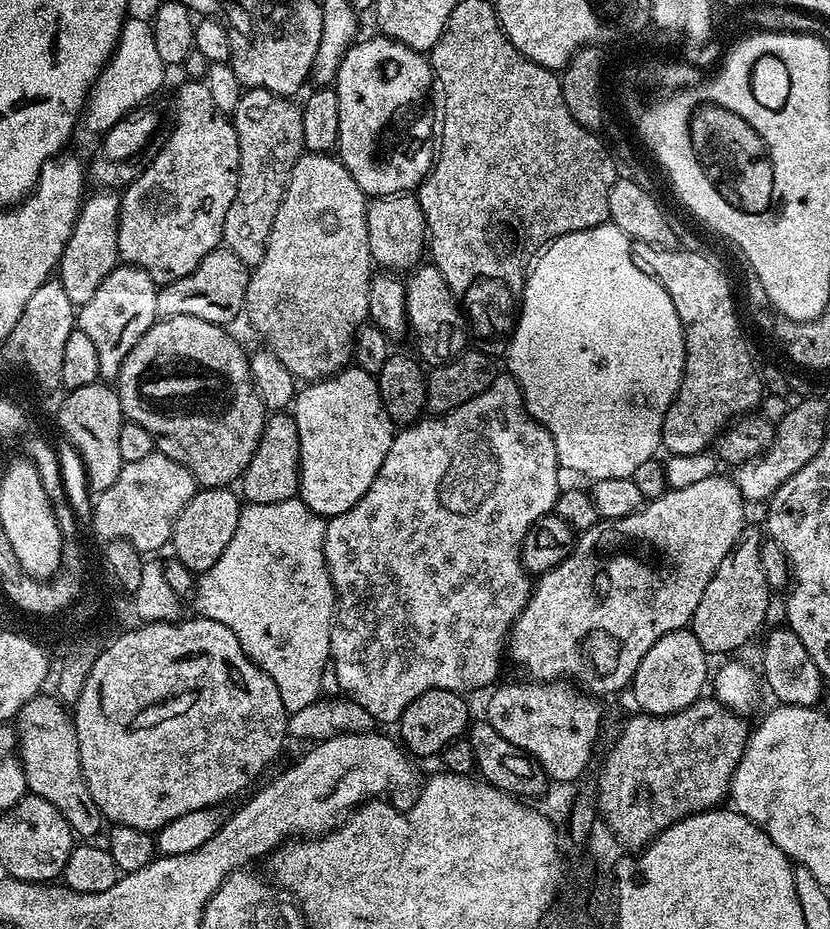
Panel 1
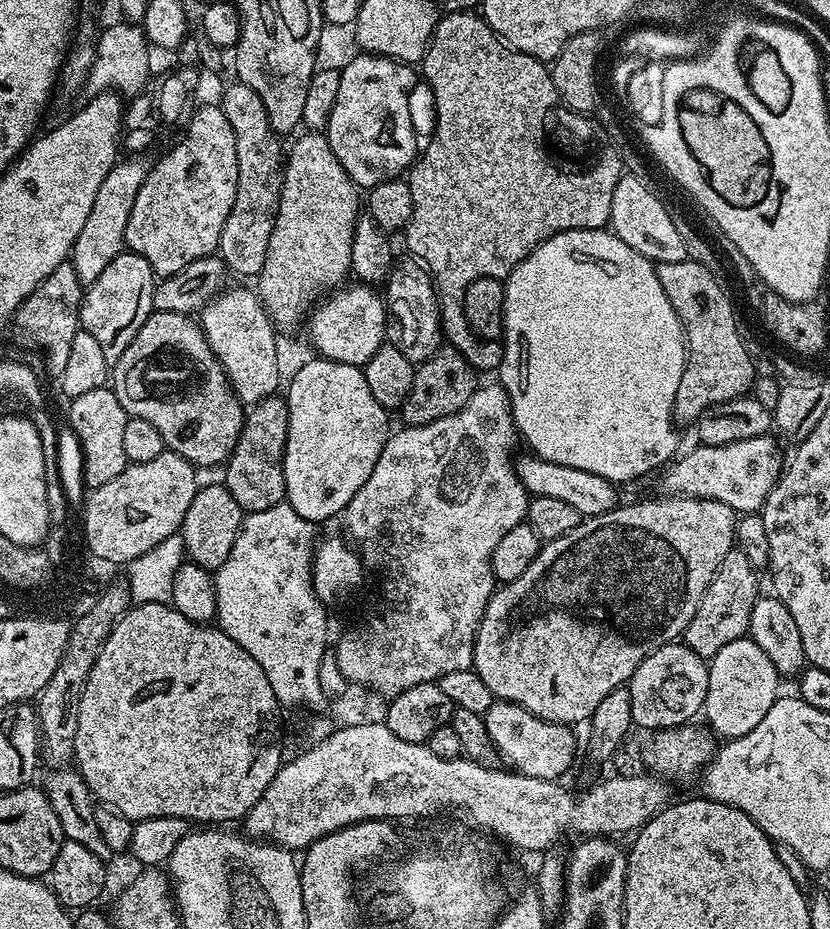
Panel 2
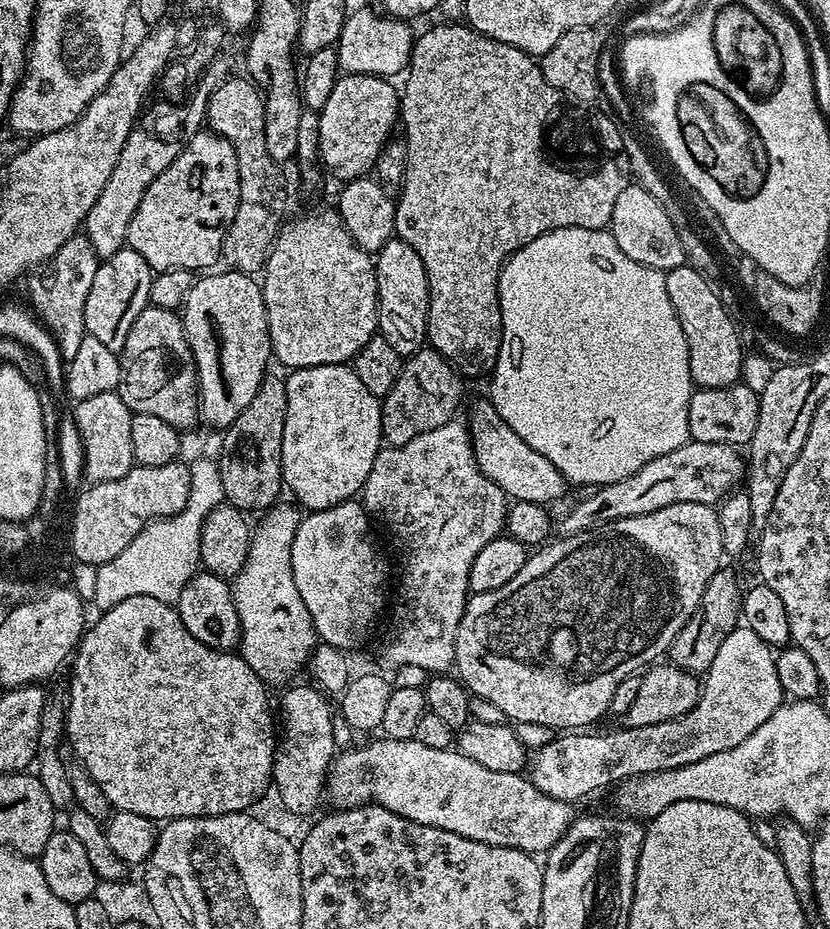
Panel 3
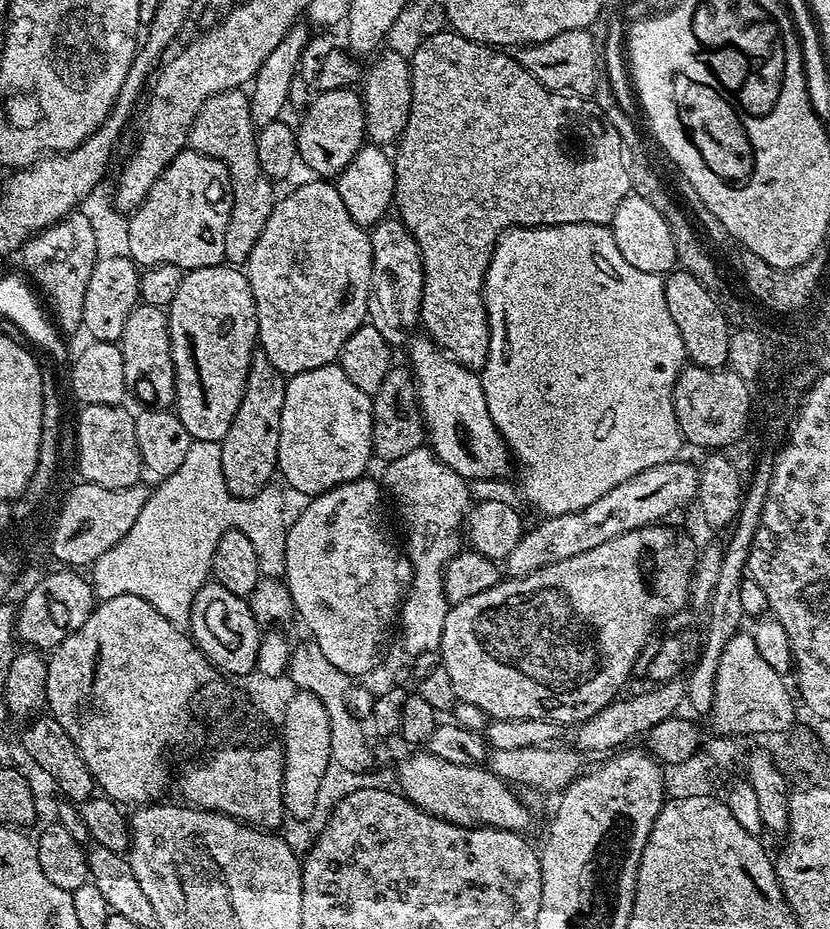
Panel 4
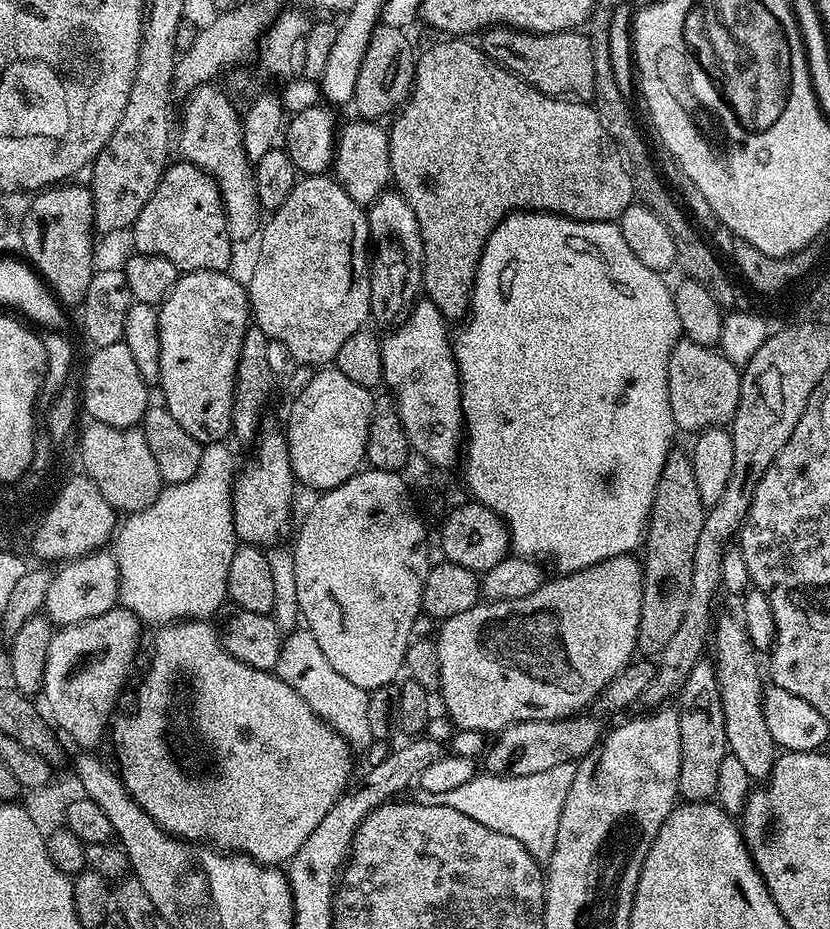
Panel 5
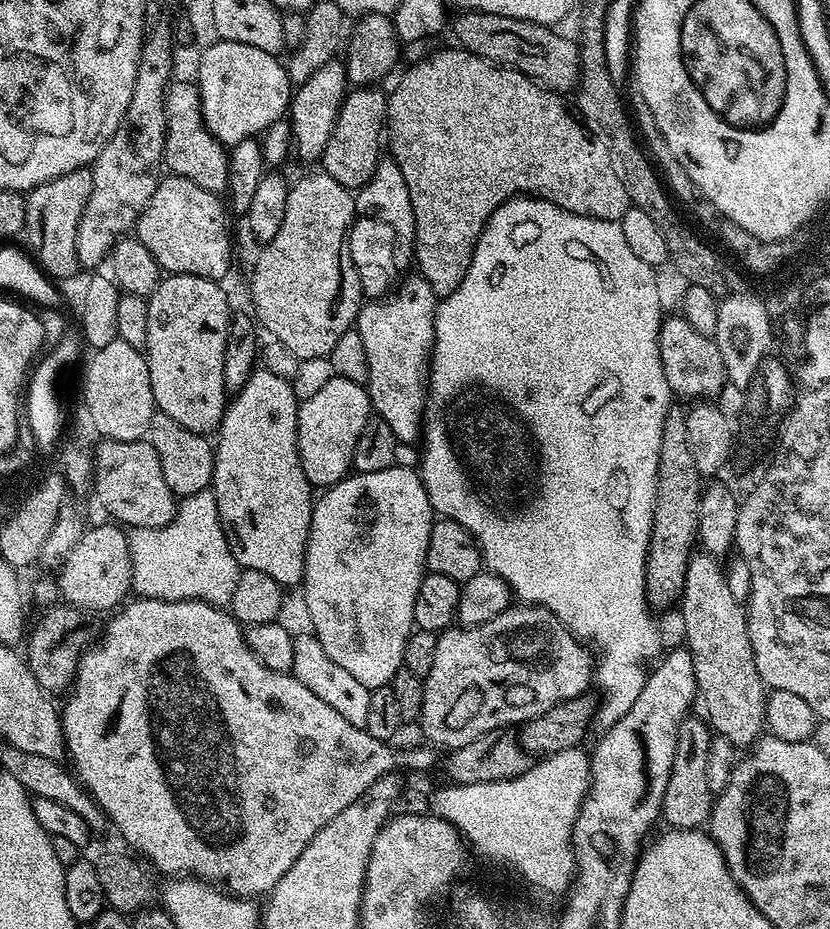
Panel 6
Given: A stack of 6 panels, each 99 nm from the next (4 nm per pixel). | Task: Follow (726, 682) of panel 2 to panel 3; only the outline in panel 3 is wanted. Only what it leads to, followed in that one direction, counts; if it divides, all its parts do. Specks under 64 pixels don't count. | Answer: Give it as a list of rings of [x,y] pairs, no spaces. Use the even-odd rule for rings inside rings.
[[[737,626],[726,634],[714,662],[703,673],[699,700],[688,713],[654,726],[620,726],[617,732],[600,732],[597,736],[591,736],[588,730],[557,735],[557,740],[542,745],[536,757],[531,757],[531,782],[547,796],[577,802],[591,792],[611,789],[632,776],[690,766],[690,762],[702,762],[710,754],[730,750],[730,746],[746,742],[785,703],[775,662],[773,649],[754,630]]]

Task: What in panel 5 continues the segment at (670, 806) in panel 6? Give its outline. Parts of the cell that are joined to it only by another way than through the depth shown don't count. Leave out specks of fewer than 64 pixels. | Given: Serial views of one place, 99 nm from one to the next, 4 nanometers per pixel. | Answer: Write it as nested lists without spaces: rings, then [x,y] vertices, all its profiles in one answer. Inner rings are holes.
[[[700,659],[694,666],[694,670],[690,670],[686,682],[680,688],[678,699],[680,699],[680,704],[678,703],[678,711],[680,713],[680,773],[678,774],[680,796],[688,802],[708,802],[716,795],[718,765],[722,763],[724,756],[729,755],[726,728],[722,718],[718,678],[716,677],[716,666],[711,659]]]

